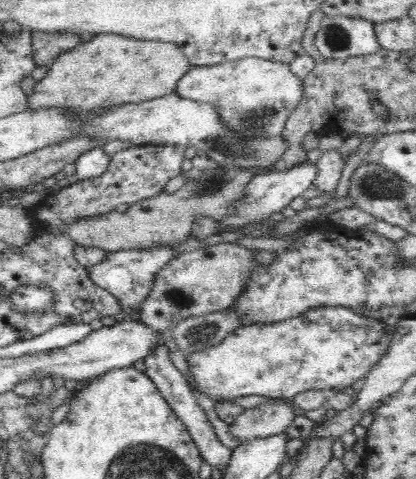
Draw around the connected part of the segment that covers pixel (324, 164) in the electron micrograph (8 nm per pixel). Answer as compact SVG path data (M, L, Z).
M331 150L323 153L315 167L315 178L312 180L312 187L318 191L320 197L330 197L338 183L344 168L344 161L338 150Z

